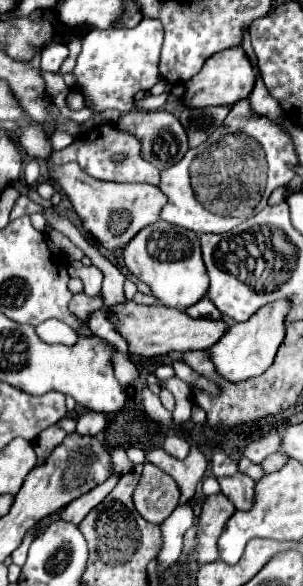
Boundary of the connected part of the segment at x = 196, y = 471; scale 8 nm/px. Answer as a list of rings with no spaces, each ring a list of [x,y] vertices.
[[[197,446],[191,448],[191,452],[185,460],[177,460],[177,458],[169,456],[165,450],[155,448],[155,450],[147,452],[147,462],[159,466],[165,474],[169,474],[177,482],[177,486],[181,490],[179,504],[191,504],[195,500],[195,488],[207,468],[207,460],[199,452]]]

